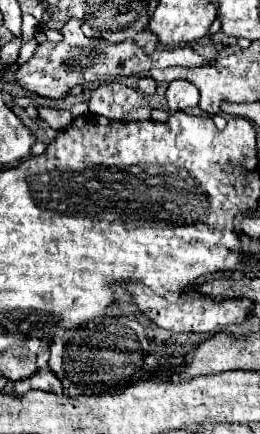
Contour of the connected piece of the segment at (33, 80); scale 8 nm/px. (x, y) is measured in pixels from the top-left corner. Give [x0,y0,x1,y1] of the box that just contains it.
[16,18,212,98]

